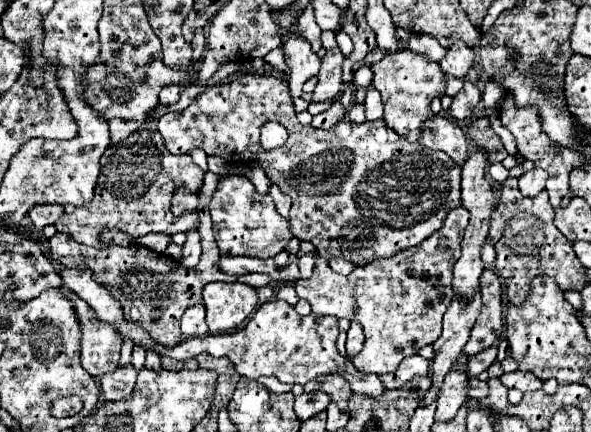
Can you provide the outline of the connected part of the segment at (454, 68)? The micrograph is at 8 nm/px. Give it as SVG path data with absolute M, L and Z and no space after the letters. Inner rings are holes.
M454 42L448 48L448 54L440 60L442 72L452 74L456 78L462 78L470 70L472 64L474 64L474 50L466 46L464 42Z

